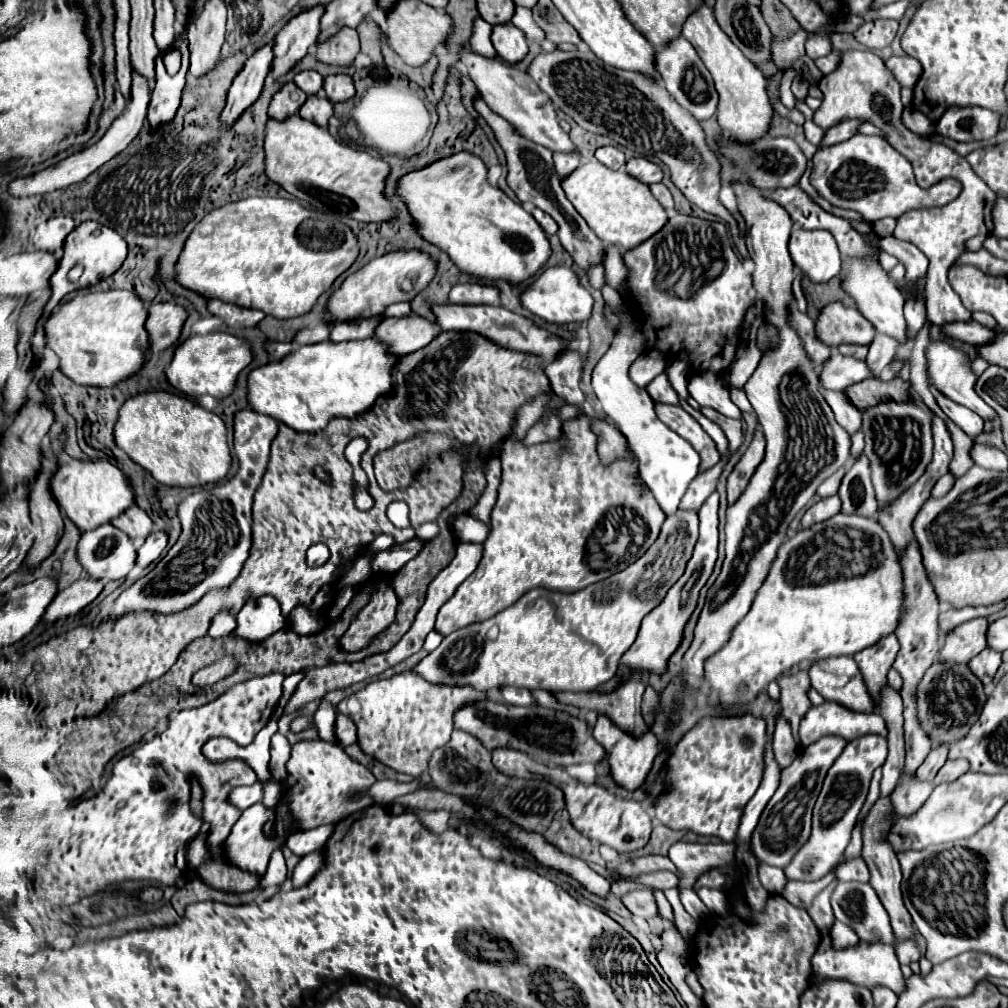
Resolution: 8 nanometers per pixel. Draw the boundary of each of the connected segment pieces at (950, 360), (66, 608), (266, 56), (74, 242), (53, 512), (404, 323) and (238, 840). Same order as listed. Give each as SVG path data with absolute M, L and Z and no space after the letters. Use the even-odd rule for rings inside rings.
M930 342L926 348L926 372L928 372L934 388L938 392L942 392L944 396L948 396L950 400L956 400L958 404L968 406L970 410L978 412L984 420L996 418L996 412L974 390L978 376L972 372L972 360L968 358L966 352L950 346L948 342Z
M92 578L76 580L66 590L56 594L56 598L48 606L48 612L44 614L42 622L56 622L56 620L64 620L68 616L78 614L102 592L102 588L104 588L104 582L100 582L100 580L92 580Z
M268 42L244 62L244 68L238 72L228 92L228 102L222 112L224 124L230 126L252 104L252 100L260 96L264 78L270 72L272 48L274 48L274 42Z
M82 222L80 226L74 228L74 232L68 234L68 240L64 244L64 256L58 262L56 272L52 274L52 280L50 280L52 298L56 298L56 302L60 302L60 298L64 298L68 292L92 286L92 284L100 282L100 280L108 278L110 274L114 274L120 268L120 264L124 262L126 254L128 254L128 244L124 244L124 238L118 232L114 232L112 228L102 226L98 222ZM76 264L80 264L84 268L84 272L76 282L70 282L68 280L68 272ZM58 272L62 272L62 274L58 274Z
M42 468L30 492L30 518L36 532L34 532L34 542L26 554L24 566L32 570L38 568L40 562L54 552L64 530L64 518L58 504L52 498L48 482L50 474L46 468Z
M412 314L404 318L382 320L376 326L374 334L376 340L380 340L380 344L388 344L388 352L404 356L428 346L436 338L436 328L426 318Z
M252 804L240 814L228 840L222 844L224 860L228 860L228 864L236 864L236 868L244 868L252 874L266 872L270 852L280 846L276 836L266 838L262 834L262 824L266 820L274 820L274 808L264 808L262 804Z

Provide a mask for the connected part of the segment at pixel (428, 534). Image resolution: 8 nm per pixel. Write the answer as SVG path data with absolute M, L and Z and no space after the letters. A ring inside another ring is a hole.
M430 522L430 524L422 524L422 528L416 528L416 538L434 538L439 532L439 526L437 522Z

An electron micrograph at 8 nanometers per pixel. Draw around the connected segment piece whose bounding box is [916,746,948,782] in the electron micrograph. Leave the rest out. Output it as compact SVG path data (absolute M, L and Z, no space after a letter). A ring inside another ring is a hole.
M936 746L936 748L932 748L932 752L922 762L922 766L916 770L916 780L928 780L928 782L932 782L934 776L936 776L936 772L944 766L946 756L948 756L948 746Z

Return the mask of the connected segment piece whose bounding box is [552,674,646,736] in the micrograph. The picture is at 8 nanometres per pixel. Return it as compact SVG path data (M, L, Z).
M642 674L628 676L624 684L616 692L610 694L596 694L596 692L552 692L560 704L576 706L580 712L596 710L598 714L606 714L630 734L640 736L644 728L644 718L640 714L642 694L644 694Z

